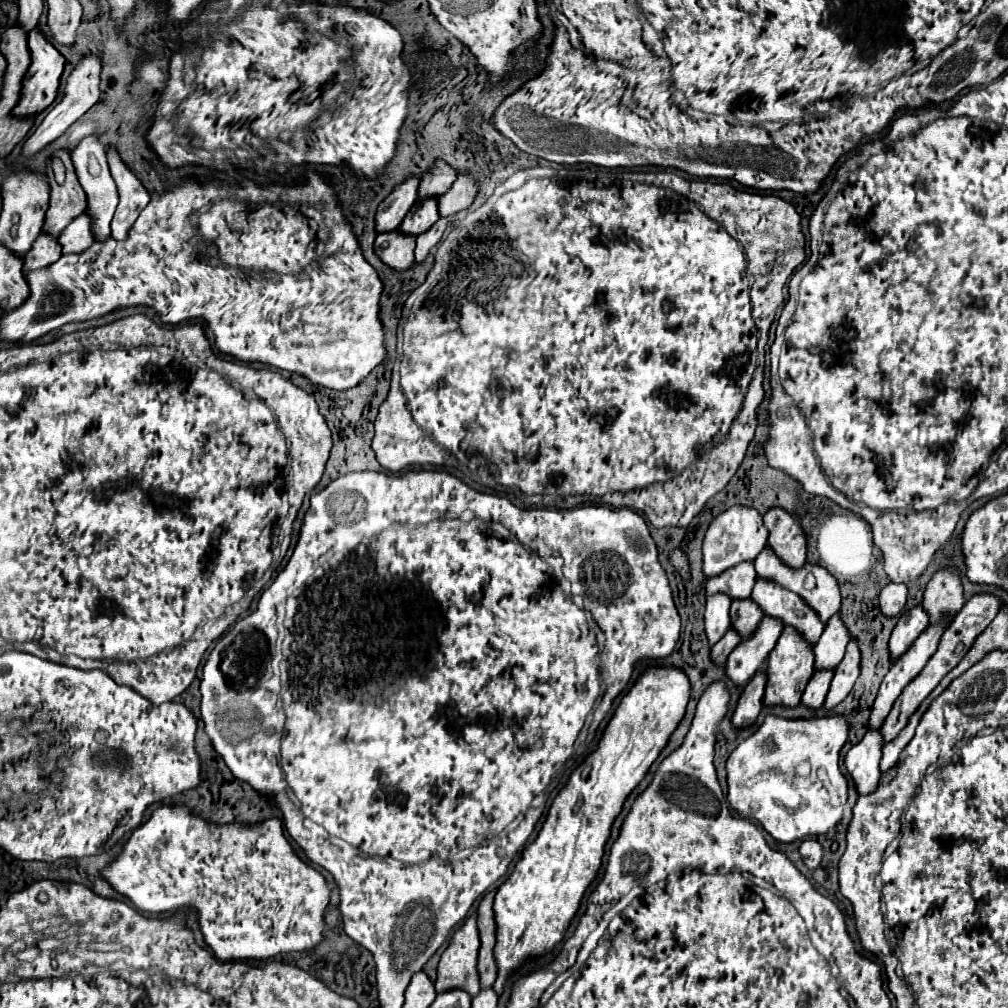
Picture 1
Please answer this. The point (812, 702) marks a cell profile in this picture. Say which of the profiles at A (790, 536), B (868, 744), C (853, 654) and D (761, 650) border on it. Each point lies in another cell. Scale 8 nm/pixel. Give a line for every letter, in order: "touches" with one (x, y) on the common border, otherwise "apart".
A: apart
B: apart
C: touches (828, 688)
D: apart

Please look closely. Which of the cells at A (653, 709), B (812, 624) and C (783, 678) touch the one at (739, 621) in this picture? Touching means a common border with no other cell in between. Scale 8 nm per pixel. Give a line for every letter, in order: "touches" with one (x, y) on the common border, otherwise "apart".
A: apart
B: touches (756, 606)
C: apart

